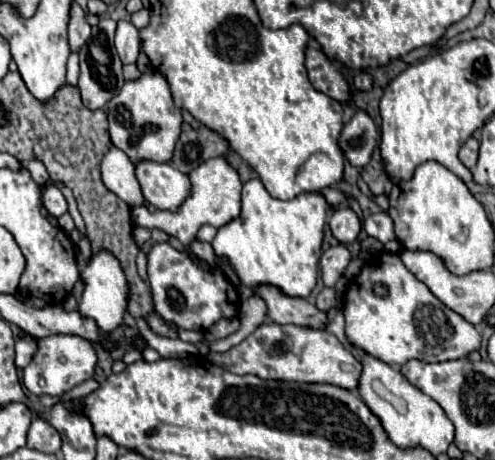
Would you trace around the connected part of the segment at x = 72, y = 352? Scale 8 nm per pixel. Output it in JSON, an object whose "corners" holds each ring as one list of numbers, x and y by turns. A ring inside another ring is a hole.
{"corners":[[51,335,37,339,39,351,33,361,23,369,23,383,35,395,63,395,75,385,91,379,95,375,97,353,95,347,75,335]]}

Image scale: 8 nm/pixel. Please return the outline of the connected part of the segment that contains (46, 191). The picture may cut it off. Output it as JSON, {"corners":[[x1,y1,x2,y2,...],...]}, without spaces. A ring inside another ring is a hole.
{"corners":[[53,185,43,187,43,205,49,211,49,215,53,215,53,217,61,217,63,213,67,213,67,201,65,201,63,193]]}

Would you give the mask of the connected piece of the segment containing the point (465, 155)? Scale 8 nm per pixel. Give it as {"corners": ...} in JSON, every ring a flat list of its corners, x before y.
{"corners":[[469,137,469,139,463,143,461,151,459,151,459,159,461,159,461,163,463,163,465,167,473,169,475,163,477,163,477,155,479,155,479,141,473,139,473,137]]}

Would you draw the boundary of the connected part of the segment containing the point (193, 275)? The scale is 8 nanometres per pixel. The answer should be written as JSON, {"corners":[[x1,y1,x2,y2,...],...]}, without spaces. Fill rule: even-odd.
{"corners":[[155,243,147,253,147,275,155,311,179,329,205,333,219,319,231,319,239,311,239,291,229,283,221,269,211,269,193,263,187,255,173,249,169,243]]}

